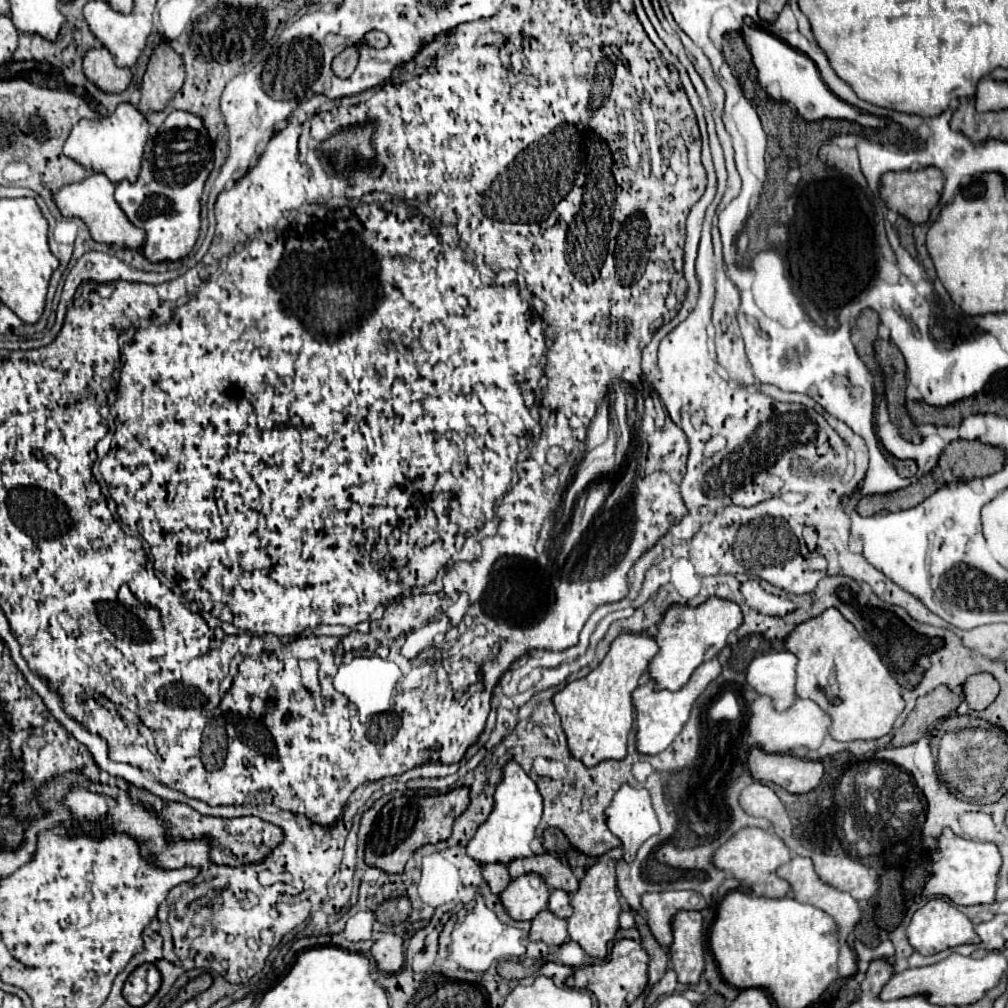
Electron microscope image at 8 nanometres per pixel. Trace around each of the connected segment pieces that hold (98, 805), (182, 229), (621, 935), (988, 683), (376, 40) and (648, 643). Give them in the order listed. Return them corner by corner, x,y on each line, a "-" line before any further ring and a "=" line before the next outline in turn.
70,789
68,797
66,797
66,805
72,809
76,821
82,821
82,819
96,821
104,813
108,813
108,809
114,805
114,801
106,795
96,795
96,793
84,791
84,789
=
172,111
146,145
138,181
122,181
116,187
116,201
128,213
128,219
148,233
144,243
146,259
176,261
192,251
200,233
202,187
212,167
212,141
202,119
188,111
=
636,927
630,928
630,929
619,929
616,933
614,939
608,943
608,953
611,953
611,949
616,943
616,941
619,941
620,939
633,939
636,941
640,940
640,933
=
990,673
970,675
964,683
964,699
970,705
970,709
976,711
984,711
996,699
998,691
998,681
=
370,31
370,33
366,33
364,41
366,41
366,45
370,45
374,49
384,49
388,45
388,37
382,31
=
622,633
612,641
612,647
604,661
590,671
584,679
568,683
554,695
554,707
562,719
562,729
568,737
568,749
572,757
586,767
594,767
606,759
624,759
626,743
634,723
632,691
638,687
642,673
658,653
654,637
644,633

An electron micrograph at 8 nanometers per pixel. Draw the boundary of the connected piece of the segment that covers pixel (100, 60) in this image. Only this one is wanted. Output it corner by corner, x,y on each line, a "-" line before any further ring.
92,47
84,55
84,75
108,93
122,93
132,81
132,71
128,67
118,67
106,47

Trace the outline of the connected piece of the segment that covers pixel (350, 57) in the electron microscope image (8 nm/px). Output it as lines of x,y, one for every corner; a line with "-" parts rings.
352,45
352,47
346,47
340,55
334,57
332,69
338,77
350,77
352,71
356,69
356,63
358,63
358,47

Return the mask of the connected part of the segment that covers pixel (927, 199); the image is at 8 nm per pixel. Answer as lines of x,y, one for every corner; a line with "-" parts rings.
924,167
918,171
896,171
886,173
880,181
880,197
886,201
886,207
908,217
912,223
926,223
930,211
938,205
940,193
944,187
944,177
936,167

